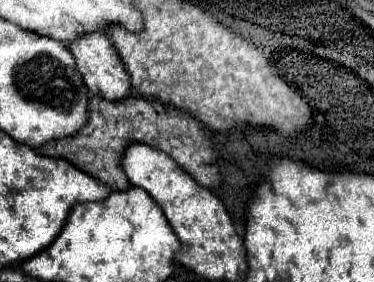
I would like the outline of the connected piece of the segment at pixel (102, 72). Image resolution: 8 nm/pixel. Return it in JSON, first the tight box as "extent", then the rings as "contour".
{"extent":[69,32,131,100],"contour":[[[89,32],[89,34],[81,34],[77,36],[71,44],[69,44],[69,50],[75,58],[75,66],[85,82],[85,86],[95,94],[95,96],[101,96],[105,100],[121,100],[121,98],[127,98],[131,94],[131,82],[129,82],[129,76],[113,48],[113,44],[109,42],[109,38],[103,34],[103,32]]]}

